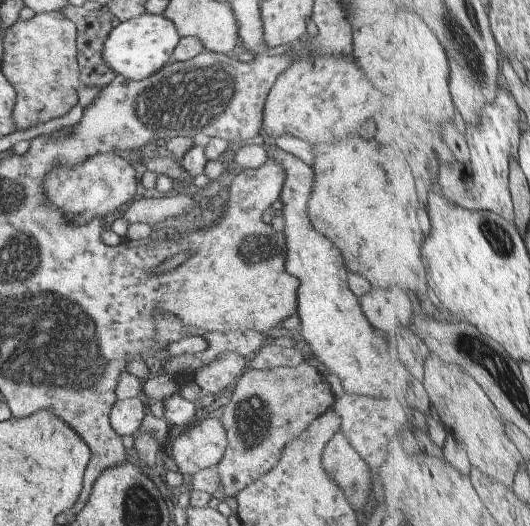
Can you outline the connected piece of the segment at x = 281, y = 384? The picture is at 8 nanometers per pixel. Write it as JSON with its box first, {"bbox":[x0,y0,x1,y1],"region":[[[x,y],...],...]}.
{"bbox":[216,362,336,496],"region":[[[307,362],[295,367],[274,367],[252,369],[242,373],[236,380],[236,387],[229,393],[224,412],[220,418],[228,444],[221,460],[216,464],[222,488],[227,496],[235,496],[247,486],[254,484],[266,472],[270,472],[280,460],[284,448],[302,436],[302,432],[319,416],[332,410],[336,398],[324,376]]]}

